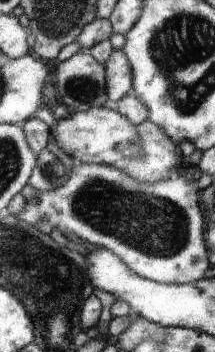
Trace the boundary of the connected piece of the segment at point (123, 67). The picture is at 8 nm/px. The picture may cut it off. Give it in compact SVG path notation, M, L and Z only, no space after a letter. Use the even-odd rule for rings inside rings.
M113 50L104 67L107 101L110 105L115 106L124 95L132 90L132 68L122 50Z

